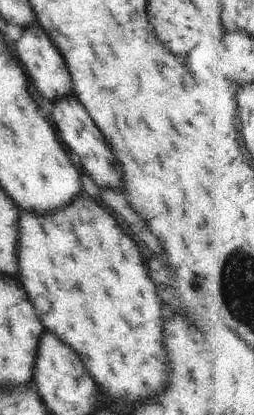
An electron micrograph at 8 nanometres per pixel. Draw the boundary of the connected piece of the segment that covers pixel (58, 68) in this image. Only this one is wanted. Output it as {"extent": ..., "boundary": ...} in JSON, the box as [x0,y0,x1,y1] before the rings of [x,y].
{"extent":[17,26,73,102],"boundary":[[[39,26],[23,32],[23,38],[17,44],[17,54],[37,90],[49,102],[57,102],[59,98],[73,94],[67,64]]]}

